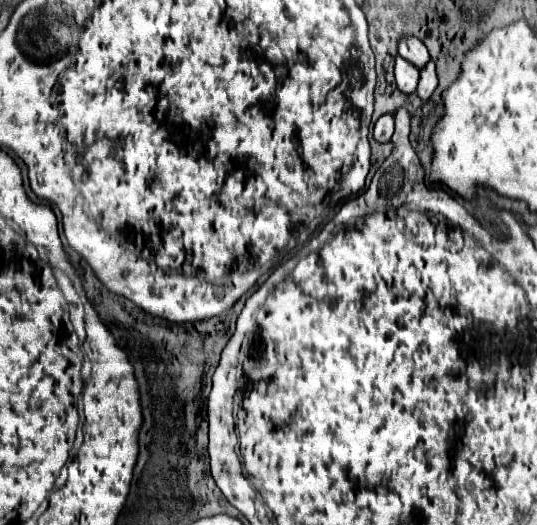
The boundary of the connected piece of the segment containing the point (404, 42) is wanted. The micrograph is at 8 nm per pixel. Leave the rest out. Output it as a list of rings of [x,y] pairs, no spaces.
[[[403,36],[399,40],[399,56],[405,58],[407,62],[415,64],[417,68],[423,68],[429,60],[429,52],[425,48],[425,44],[417,38],[417,36]]]

